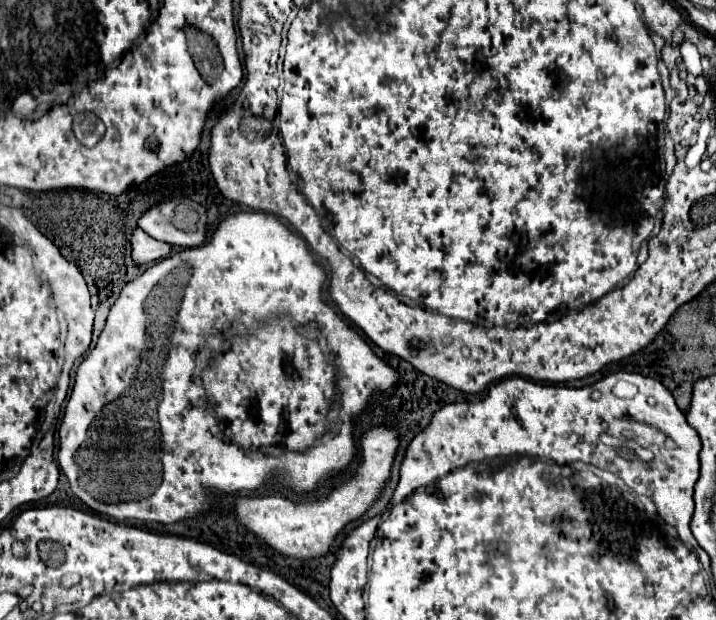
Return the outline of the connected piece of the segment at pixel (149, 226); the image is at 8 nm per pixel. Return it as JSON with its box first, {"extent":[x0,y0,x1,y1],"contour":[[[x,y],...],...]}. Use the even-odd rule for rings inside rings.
{"extent":[138,198,206,246],"contour":[[[172,198],[148,208],[138,218],[138,226],[172,246],[200,246],[206,240],[206,208],[190,198]]]}

